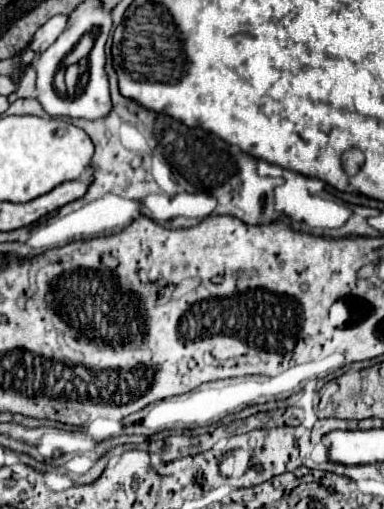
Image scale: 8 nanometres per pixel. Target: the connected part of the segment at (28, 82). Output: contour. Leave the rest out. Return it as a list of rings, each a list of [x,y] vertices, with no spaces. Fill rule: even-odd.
[[[33,67],[27,69],[25,75],[23,75],[23,79],[21,79],[21,85],[19,85],[19,89],[17,89],[17,97],[33,97],[33,95],[35,95],[35,93],[33,93],[35,79],[37,79],[35,69],[33,69]]]

